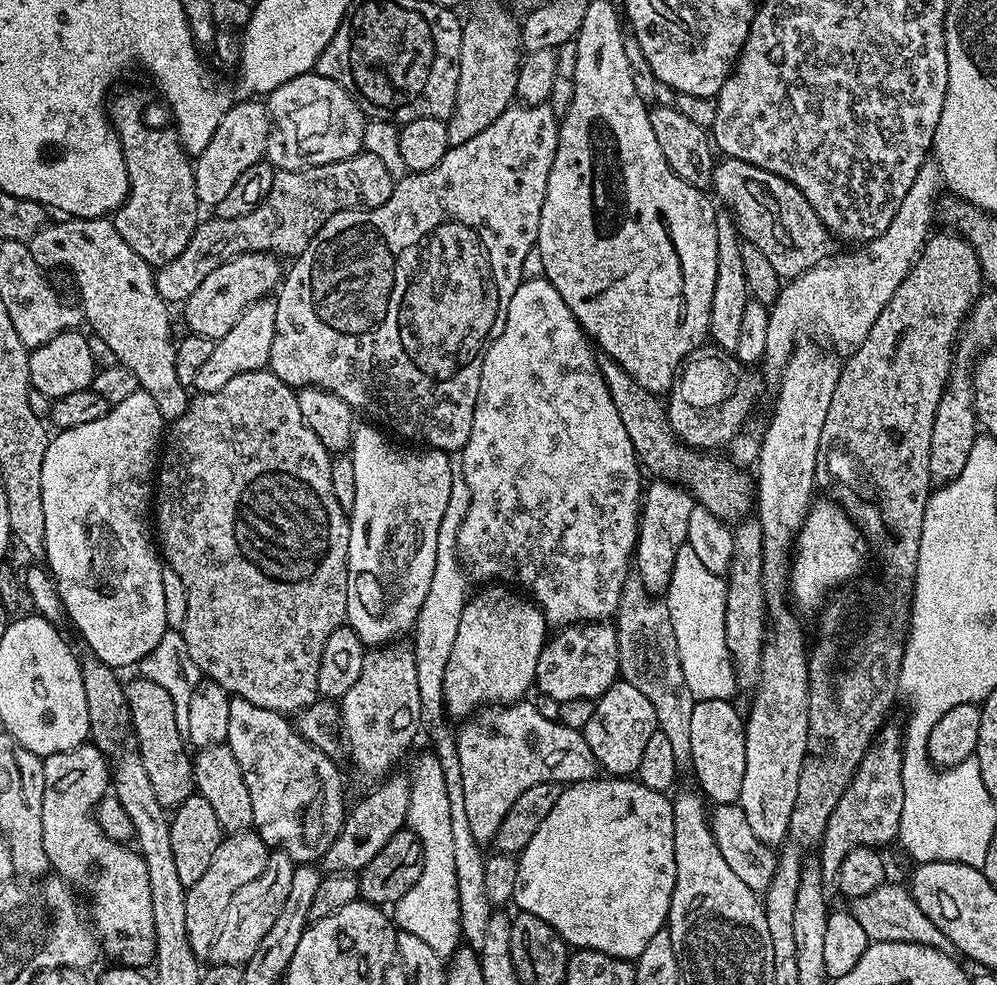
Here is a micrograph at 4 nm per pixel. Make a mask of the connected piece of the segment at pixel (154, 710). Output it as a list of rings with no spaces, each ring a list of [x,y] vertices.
[[[143,678],[135,679],[127,681],[126,691],[128,705],[132,711],[132,730],[136,747],[142,754],[142,766],[146,766],[146,775],[154,785],[154,795],[158,802],[165,810],[175,810],[182,802],[186,802],[186,798],[194,795],[192,756],[186,747],[185,737],[180,736],[178,732],[174,702],[170,700],[165,687]]]

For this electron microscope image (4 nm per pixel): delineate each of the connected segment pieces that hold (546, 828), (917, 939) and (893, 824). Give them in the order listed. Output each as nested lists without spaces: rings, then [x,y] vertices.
[[[593,778],[580,780],[577,784],[569,784],[563,789],[554,802],[554,810],[546,814],[546,822],[538,826],[534,838],[519,853],[516,865],[518,866],[518,878],[514,882],[514,894],[512,900],[515,907],[522,912],[534,914],[534,918],[542,918],[542,922],[550,922],[554,930],[573,949],[589,948],[598,950],[602,954],[617,956],[620,960],[635,961],[637,956],[646,950],[650,938],[658,934],[668,923],[668,911],[670,910],[670,898],[674,894],[674,882],[676,881],[676,863],[674,862],[674,850],[672,849],[672,802],[663,792],[650,790],[645,784],[635,778]]]
[[[885,882],[876,890],[870,890],[870,894],[862,894],[862,898],[854,898],[850,901],[850,911],[855,920],[866,930],[869,941],[872,942],[910,942],[918,948],[930,946],[934,950],[942,950],[943,956],[951,956],[956,952],[954,942],[922,914],[918,902],[912,896],[907,887],[900,884]]]
[[[885,723],[864,751],[864,757],[852,776],[846,794],[838,798],[830,822],[826,822],[824,839],[818,844],[820,873],[825,881],[835,881],[840,873],[842,858],[855,848],[883,849],[883,844],[895,841],[900,835],[902,818],[902,754],[904,738],[899,727]]]

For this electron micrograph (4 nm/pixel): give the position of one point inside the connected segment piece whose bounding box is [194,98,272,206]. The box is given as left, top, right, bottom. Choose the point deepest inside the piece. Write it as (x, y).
(241, 141)

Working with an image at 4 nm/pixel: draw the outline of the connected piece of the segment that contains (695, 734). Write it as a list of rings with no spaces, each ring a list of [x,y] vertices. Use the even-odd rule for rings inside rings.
[[[697,700],[694,706],[694,715],[690,718],[690,746],[692,747],[692,766],[691,771],[696,772],[695,783],[698,785],[699,791],[703,793],[709,801],[713,800],[713,805],[730,804],[740,799],[740,791],[742,790],[742,774],[746,774],[746,742],[744,741],[744,725],[746,723],[742,712],[735,708],[732,700]]]

